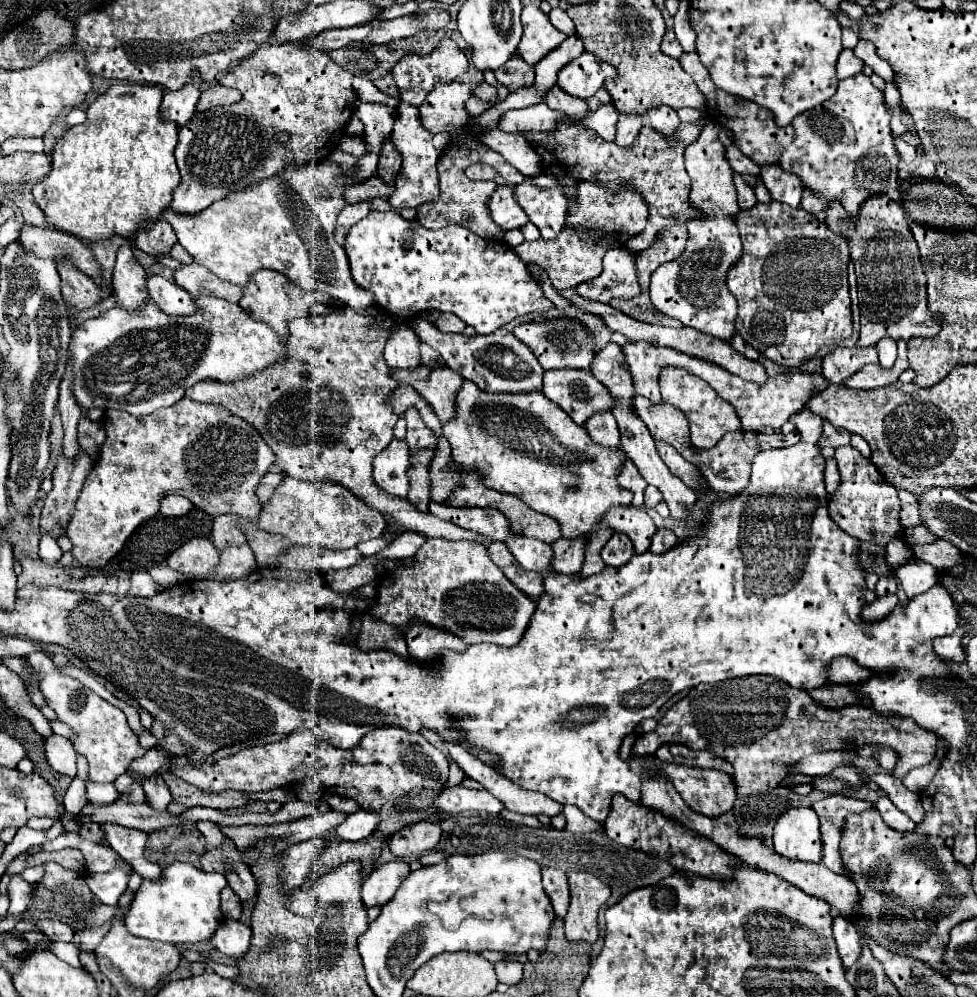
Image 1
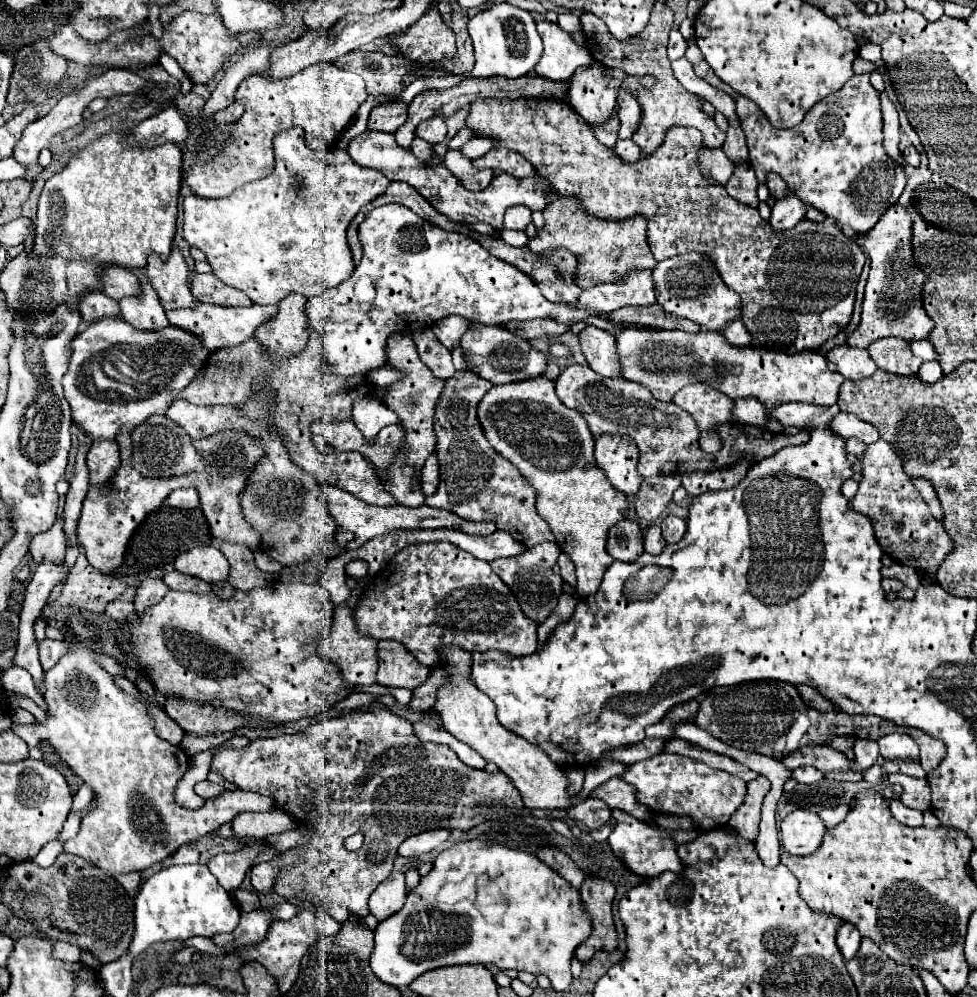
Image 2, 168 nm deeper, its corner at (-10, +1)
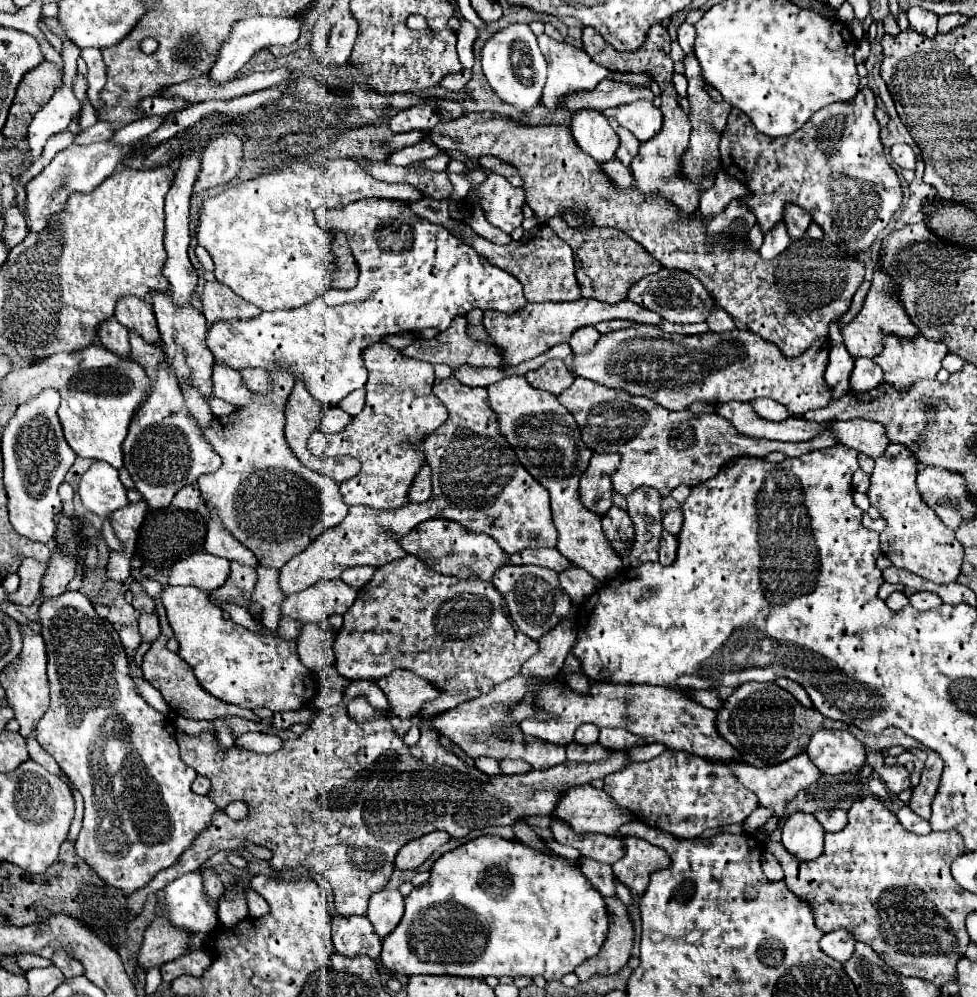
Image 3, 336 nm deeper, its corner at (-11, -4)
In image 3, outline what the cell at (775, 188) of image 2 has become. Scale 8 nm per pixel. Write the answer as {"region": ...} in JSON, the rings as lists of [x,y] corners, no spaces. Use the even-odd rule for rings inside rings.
{"region":[[[788,206],[784,222],[786,222],[786,230],[790,234],[790,240],[802,240],[804,232],[812,224],[812,216],[798,206]]]}

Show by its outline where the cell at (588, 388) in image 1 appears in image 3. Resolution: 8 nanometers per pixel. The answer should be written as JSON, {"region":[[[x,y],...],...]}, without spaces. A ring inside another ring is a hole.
{"region":[[[576,378],[570,390],[564,390],[558,396],[558,402],[574,416],[584,444],[592,452],[616,452],[622,456],[620,466],[612,474],[612,488],[622,496],[632,494],[640,486],[650,486],[666,498],[680,484],[692,488],[706,482],[708,478],[714,478],[714,474],[718,474],[718,470],[734,456],[764,458],[774,450],[786,452],[786,456],[802,456],[838,444],[834,432],[830,430],[824,430],[812,440],[796,444],[748,438],[720,414],[692,414],[690,410],[670,412],[664,406],[654,404],[650,398],[638,398],[622,390],[610,390],[586,378]]]}

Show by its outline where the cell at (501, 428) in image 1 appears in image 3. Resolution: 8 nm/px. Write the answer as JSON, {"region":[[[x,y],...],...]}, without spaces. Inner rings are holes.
{"region":[[[524,376],[504,378],[490,384],[486,390],[490,408],[498,414],[500,430],[518,454],[518,460],[550,492],[552,520],[558,530],[558,552],[574,562],[574,566],[590,572],[600,582],[610,582],[610,578],[622,570],[622,560],[602,532],[602,518],[586,510],[578,498],[580,476],[590,464],[592,450],[582,442],[576,420],[556,400],[554,394],[526,386]]]}

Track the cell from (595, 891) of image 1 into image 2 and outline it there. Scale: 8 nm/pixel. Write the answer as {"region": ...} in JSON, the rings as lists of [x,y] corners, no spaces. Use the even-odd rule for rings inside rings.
{"region":[[[585,877],[581,885],[581,903],[583,911],[591,917],[591,935],[575,951],[579,961],[591,959],[595,951],[613,951],[617,947],[617,933],[611,915],[613,897],[613,881],[601,877]]]}

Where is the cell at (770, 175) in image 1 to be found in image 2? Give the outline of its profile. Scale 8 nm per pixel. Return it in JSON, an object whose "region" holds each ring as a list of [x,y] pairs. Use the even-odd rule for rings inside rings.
{"region":[[[787,193],[783,199],[775,201],[769,223],[777,231],[787,231],[805,217],[805,209],[805,203],[795,193]]]}

